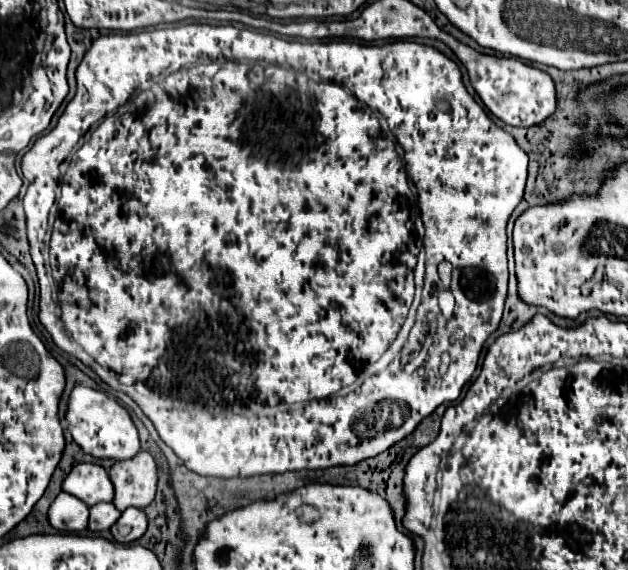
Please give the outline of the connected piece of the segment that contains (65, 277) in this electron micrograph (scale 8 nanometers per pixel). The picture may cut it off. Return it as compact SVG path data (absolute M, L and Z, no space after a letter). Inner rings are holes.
M188 24L188 26L176 26L176 28L162 28L162 30L146 30L146 32L134 32L134 34L126 34L126 36L118 36L118 34L106 34L106 36L100 36L100 38L98 38L98 40L94 40L94 42L92 42L92 48L90 48L90 50L88 50L88 52L86 52L86 56L84 56L84 60L82 60L82 64L80 64L80 66L78 66L78 70L76 70L76 82L78 82L78 90L76 90L76 96L74 96L74 98L72 98L72 102L70 102L70 104L68 104L68 106L66 106L66 110L64 110L64 112L62 112L62 116L60 116L60 120L58 120L58 124L56 124L56 128L54 128L54 130L52 130L52 132L48 132L48 134L46 134L46 136L42 136L42 138L40 138L40 140L38 140L38 142L36 142L36 144L34 144L34 146L32 146L32 148L30 148L30 150L28 150L28 152L26 152L26 154L24 154L24 156L22 156L22 174L24 174L24 178L26 178L26 180L28 180L28 182L30 182L30 184L28 184L28 192L26 192L26 196L24 196L24 212L26 212L26 224L28 224L28 242L29 242L29 245L30 245L30 254L31 254L31 257L32 257L32 260L34 260L34 266L36 266L36 270L38 270L38 280L40 280L40 322L42 322L42 326L44 326L44 328L46 328L46 330L48 330L48 332L50 332L50 336L52 336L52 340L54 340L54 344L56 344L56 346L58 346L58 348L60 348L60 350L64 350L64 352L68 352L68 354L72 354L72 356L76 356L76 358L78 358L78 360L82 360L82 362L84 362L84 364L86 364L86 366L90 366L90 368L92 368L92 370L94 370L94 372L96 372L96 374L98 374L98 376L100 376L100 378L102 378L102 380L104 380L104 382L106 382L106 384L108 384L108 386L112 386L112 388L114 388L114 390L122 390L122 392L126 392L126 394L128 394L128 396L130 396L130 398L132 398L132 400L134 400L134 402L136 402L136 404L138 404L138 406L140 406L140 408L142 408L142 412L144 412L144 414L146 414L146 416L148 416L148 418L150 418L150 420L152 420L152 424L154 424L154 428L156 428L156 432L158 432L158 436L160 436L160 438L162 438L162 440L164 440L164 442L166 442L166 444L168 444L168 446L170 446L170 448L172 448L172 450L174 450L174 454L176 454L176 456L178 456L178 458L180 458L180 460L182 460L182 462L184 462L184 464L186 464L186 468L190 468L190 470L194 470L194 472L198 472L198 474L202 474L202 476L220 476L220 478L234 478L234 476L256 476L256 474L272 474L272 472L290 472L290 470L324 470L324 468L330 468L330 466L340 466L340 464L356 464L356 462L362 462L362 460L366 460L366 458L372 458L372 456L376 456L376 454L380 454L380 452L384 452L384 450L386 450L386 448L390 448L390 446L392 446L392 444L396 444L396 442L400 442L400 440L402 440L402 438L406 438L406 436L408 436L408 434L410 434L410 432L412 432L412 430L414 430L414 428L416 428L416 426L418 426L418 424L420 424L420 422L422 422L422 420L424 420L424 418L426 418L426 416L430 416L430 414L432 414L432 412L434 412L434 410L436 410L436 408L438 408L438 406L440 406L440 404L444 404L444 402L454 402L454 400L456 400L456 398L458 398L458 396L460 396L460 392L462 392L462 386L464 386L464 384L466 384L466 382L468 382L468 380L470 380L470 378L472 378L472 374L474 374L474 370L476 370L476 366L478 366L478 358L480 358L480 352L482 352L482 346L484 346L484 342L486 342L486 338L488 338L488 336L490 336L490 334L492 334L492 332L494 332L494 330L496 330L496 328L498 328L498 324L500 324L500 318L502 318L502 310L504 310L504 300L506 300L506 295L507 295L507 289L508 289L508 262L507 262L507 238L508 238L508 236L507 236L507 233L506 233L506 228L507 228L507 226L508 226L508 220L510 220L510 216L512 216L512 212L514 212L514 208L516 208L516 206L518 206L518 204L520 204L520 200L522 200L522 196L524 196L524 186L526 186L526 168L528 168L528 156L526 156L526 152L524 152L524 150L522 150L522 148L520 148L520 146L518 146L518 144L516 144L516 140L514 140L514 138L512 138L512 136L510 136L510 134L508 134L508 132L504 132L504 130L502 130L502 128L500 128L500 126L496 126L496 124L494 124L494 122L492 122L492 120L490 120L490 118L488 118L488 114L486 114L486 112L484 112L484 110L482 110L482 106L480 106L480 104L478 104L478 102L474 102L474 98L472 98L472 96L470 96L470 94L468 94L468 90L466 90L466 88L464 88L464 84L462 84L462 74L460 74L460 70L458 70L458 66L456 66L456 62L452 62L452 60L450 60L450 58L448 58L448 56L444 56L444 54L442 54L442 52L438 52L438 50L436 50L436 48L432 48L432 46L424 46L424 44L418 44L418 42L404 42L404 40L398 40L398 42L388 42L388 44L382 44L382 46L366 46L366 44L363 44L363 43L360 43L360 42L359 42L359 43L358 43L358 42L357 42L357 41L351 41L351 42L350 42L350 41L348 41L348 40L346 40L346 39L343 39L343 40L334 40L334 41L331 41L331 42L322 42L322 41L319 41L319 42L302 42L302 44L300 44L300 42L286 42L286 40L280 40L280 38L276 38L276 36L270 36L270 34L260 34L260 32L250 32L250 30L238 30L238 28L234 28L234 26L208 26L208 24ZM158 66L162 66L162 70L166 70L166 74L160 74L160 76L158 76ZM298 70L300 70L300 72L316 72L316 74L318 74L318 76L320 76L320 78L322 78L322 80L324 80L324 82L316 82L316 84L314 84L314 74L298 74ZM98 122L100 122L100 126L98 126L98 128L96 128L96 130L94 130L94 134L92 134L92 138L90 138L90 140L88 140L88 142L84 142L84 144L82 144L82 146L80 146L80 150L78 150L78 152L74 152L74 156L72 156L72 162L70 162L70 168L68 168L68 172L66 172L66 176L64 176L64 184L62 184L62 198L60 198L60 197L61 197L61 189L60 189L60 188L61 188L61 184L60 184L60 181L61 181L61 180L60 180L60 178L61 178L61 173L60 173L60 170L59 170L59 169L58 169L58 166L60 166L60 164L62 164L62 162L64 162L64 161L66 161L66 158L68 158L68 157L69 157L69 156L70 156L70 154L71 154L71 152L72 152L72 150L74 150L74 146L76 146L76 144L78 144L78 142L80 142L80 138L84 138L84 134L86 134L86 132L88 132L88 130L90 130L90 128L92 128L92 126L94 126L94 124L98 124ZM314 130L318 130L318 138L302 138L302 134L314 134ZM394 142L398 142L398 144L400 144L400 146L402 146L402 148L404 148L404 162L406 162L406 170L402 170L402 162L398 162L398 158L400 158L400 156L398 156L398 154L394 154ZM406 172L408 172L408 178L410 178L410 180L412 180L412 182L414 182L414 186L416 186L416 190L418 190L418 208L420 208L420 218L422 218L422 222L424 222L424 228L426 228L426 238L424 238L424 248L426 248L426 266L434 266L434 270L436 270L436 266L438 266L438 264L440 264L440 262L442 262L442 260L448 260L448 262L452 262L452 266L454 266L454 274L452 274L452 276L454 276L454 278L452 278L452 292L454 292L454 298L456 298L456 316L454 316L454 322L450 322L450 328L451 328L451 331L452 331L452 327L453 327L453 328L454 328L454 334L452 334L452 338L450 338L450 336L448 336L448 338L447 338L447 334L446 334L446 332L444 332L444 342L450 342L450 348L448 348L448 352L445 352L445 353L443 353L443 354L442 354L442 355L441 355L441 364L440 364L440 367L439 367L439 372L436 372L436 362L420 362L420 364L412 364L412 358L404 358L404 355L403 355L403 354L398 354L398 356L396 356L396 357L395 357L395 358L394 358L394 360L393 360L393 361L392 361L392 362L391 362L391 363L390 363L390 364L389 364L389 365L388 365L388 366L387 366L387 368L386 368L386 369L384 369L384 370L382 370L382 371L379 371L379 372L376 372L376 371L374 371L374 372L373 372L373 373L372 373L372 374L370 374L370 372L368 372L368 368L364 368L364 366L366 366L366 364L370 364L370 362L372 362L372 360L378 360L378 358L380 358L380 356L382 356L382 354L384 354L384 352L386 352L386 348L388 348L388 346L390 346L390 344L392 344L392 342L394 342L394 336L396 336L396 334L398 334L398 330L400 330L400 328L402 328L402 322L404 322L404 320L406 320L406 314L408 314L408 308L410 308L410 304L412 304L412 298L414 298L414 278L412 278L412 270L414 270L414 266L416 266L416 256L418 256L418 252L420 252L420 244L418 244L418 238L416 238L416 232L414 232L414 216L412 216L412 214L414 214L414 202L410 202L410 194L412 194L412 190L410 190L410 186L408 186L408 182L406 182ZM54 206L56 206L56 207L57 207L57 208L58 208L58 218L55 218L55 219L54 219L54 221L53 221L53 223L52 223L52 227L51 227L51 229L52 229L52 240L50 240L50 234L48 234L48 214L50 214L50 211L51 211L51 209L53 209L53 208L54 208ZM124 226L130 226L130 234L126 234L126 232L124 232ZM124 234L126 234L126 242L130 242L130 254L126 254L126 252L124 252L124 238L122 238L122 236L124 236ZM134 264L136 264L136 266L142 266L142 282L138 282L138 284L136 284L136 280L138 280L138 278L134 278L134 276L136 276L136 274L138 274L138 272L136 272L136 266L134 266ZM464 268L478 268L478 278L460 278L460 272L462 272L462 270L464 270ZM180 368L186 368L186 372L188 372L188 392L186 392L186 390L182 390L182 382L180 382L180 380L178 380L178 374L174 374L174 372L178 372L178 370L180 370ZM382 398L390 398L390 400L392 400L392 406L394 406L394 414L392 414L392 410L386 410L386 408L380 408L380 406L378 406L378 400L382 400ZM396 406L398 406L398 408L402 408L402 414L400 414L400 416L398 416L398 414L396 414Z

